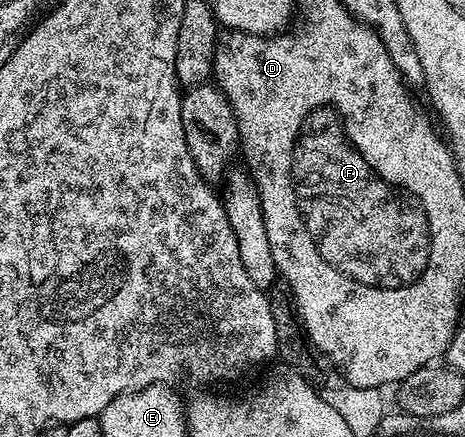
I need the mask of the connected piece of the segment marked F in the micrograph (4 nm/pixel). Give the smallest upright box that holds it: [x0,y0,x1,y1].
[289,109,435,293]

